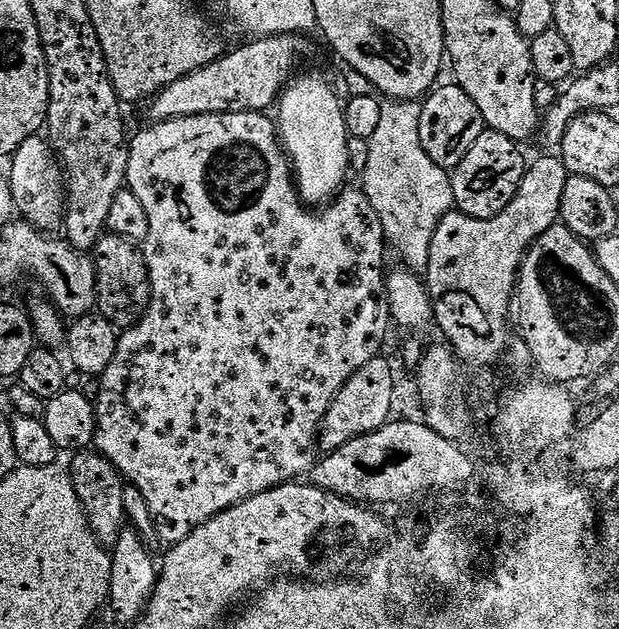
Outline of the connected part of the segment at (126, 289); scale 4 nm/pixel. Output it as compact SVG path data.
M104 234L92 249L92 259L98 279L97 311L119 329L125 330L136 324L150 304L150 275L143 249L123 236Z

